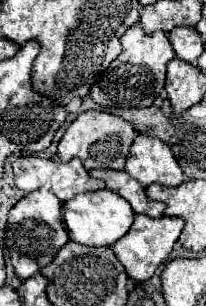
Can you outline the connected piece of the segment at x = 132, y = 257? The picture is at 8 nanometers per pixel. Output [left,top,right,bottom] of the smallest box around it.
[113,215,183,281]

